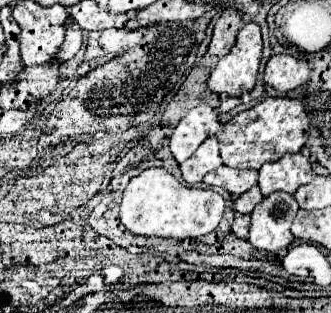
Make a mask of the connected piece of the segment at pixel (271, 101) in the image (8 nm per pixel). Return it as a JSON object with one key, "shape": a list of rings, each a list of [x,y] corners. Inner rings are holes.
{"shape":[[[266,98],[264,102],[226,122],[218,130],[216,138],[220,142],[220,156],[226,166],[260,170],[260,166],[266,162],[276,162],[284,154],[296,154],[302,150],[308,138],[308,116],[300,100]]]}

